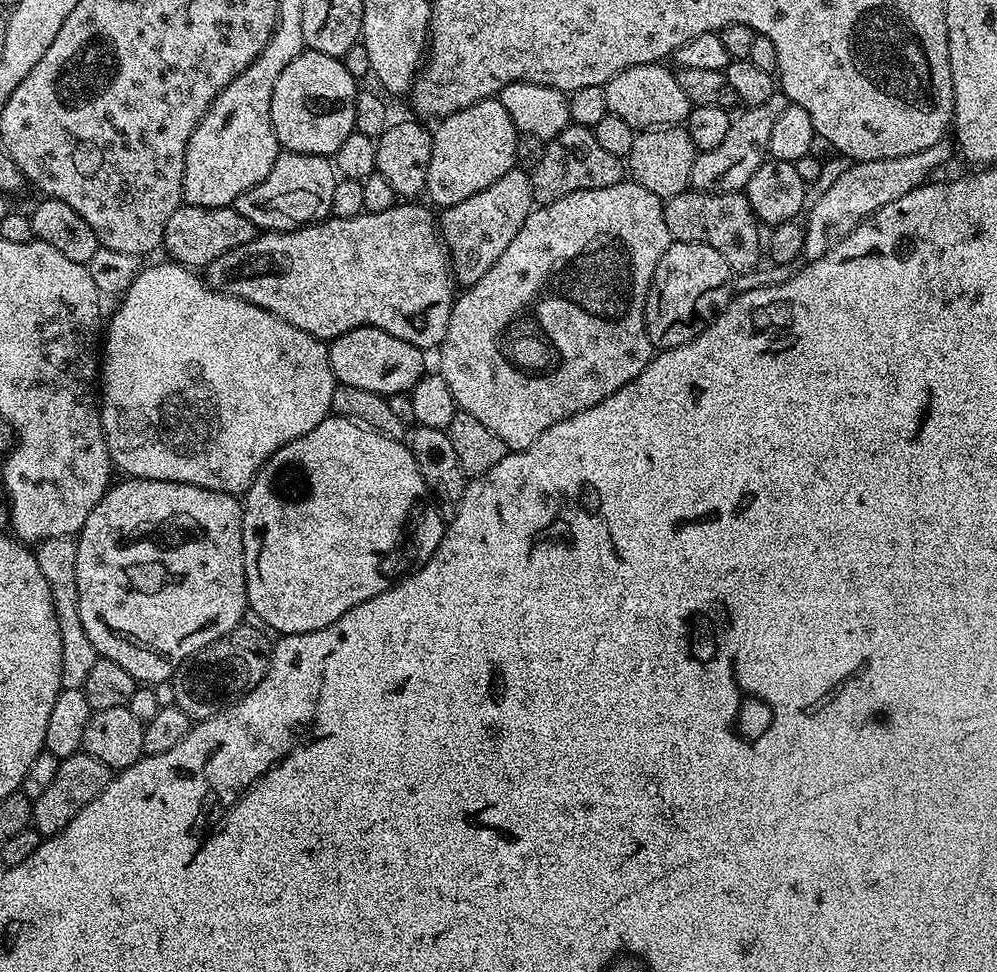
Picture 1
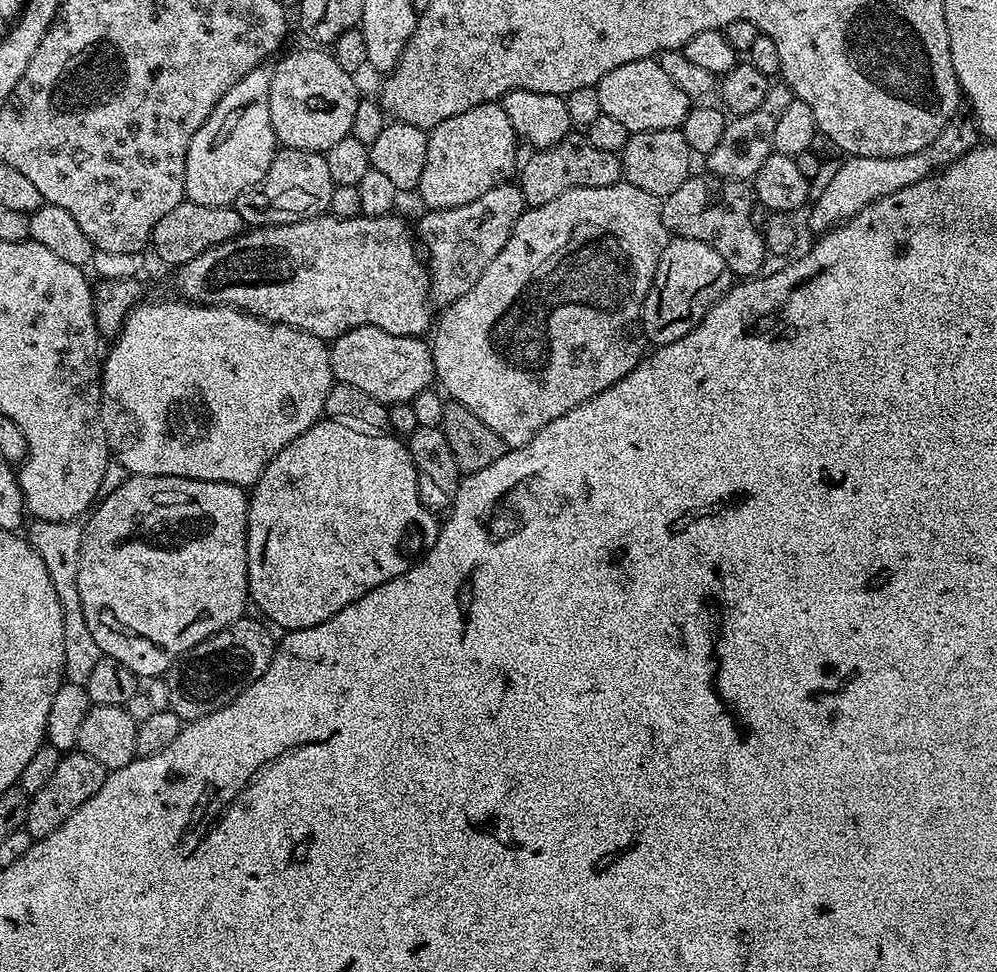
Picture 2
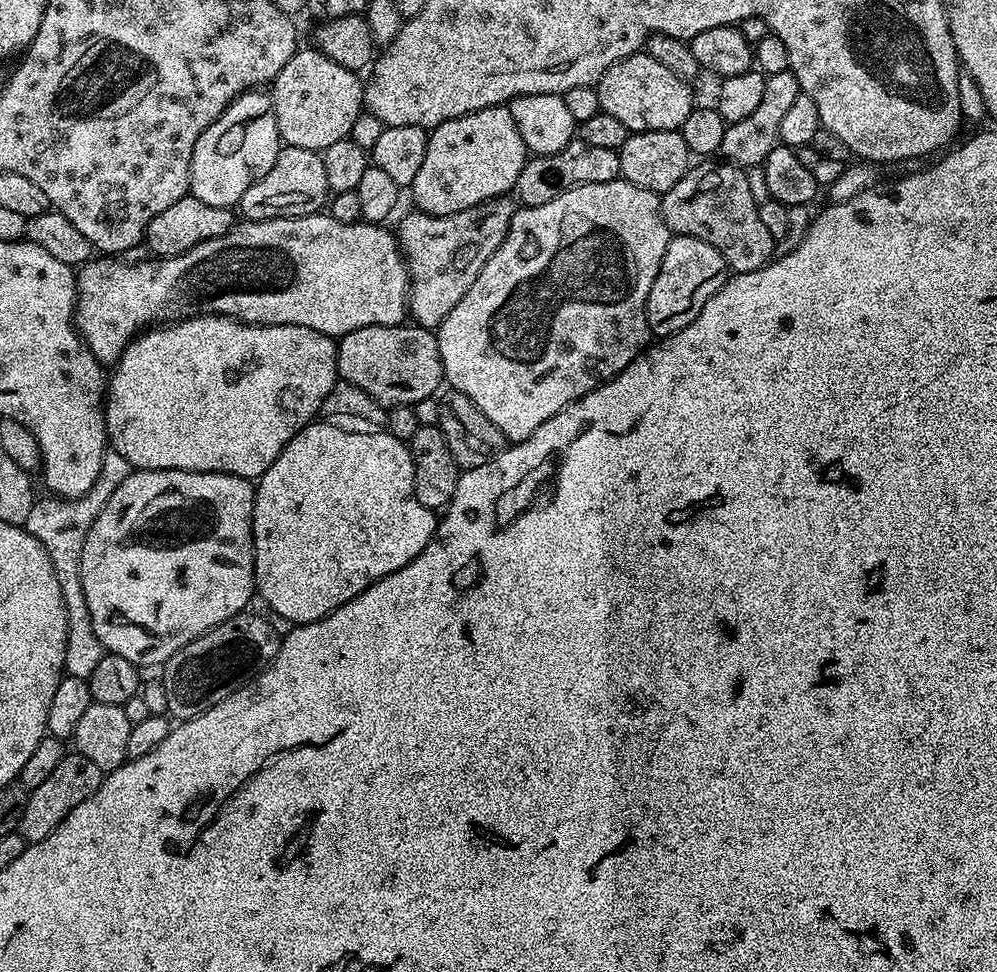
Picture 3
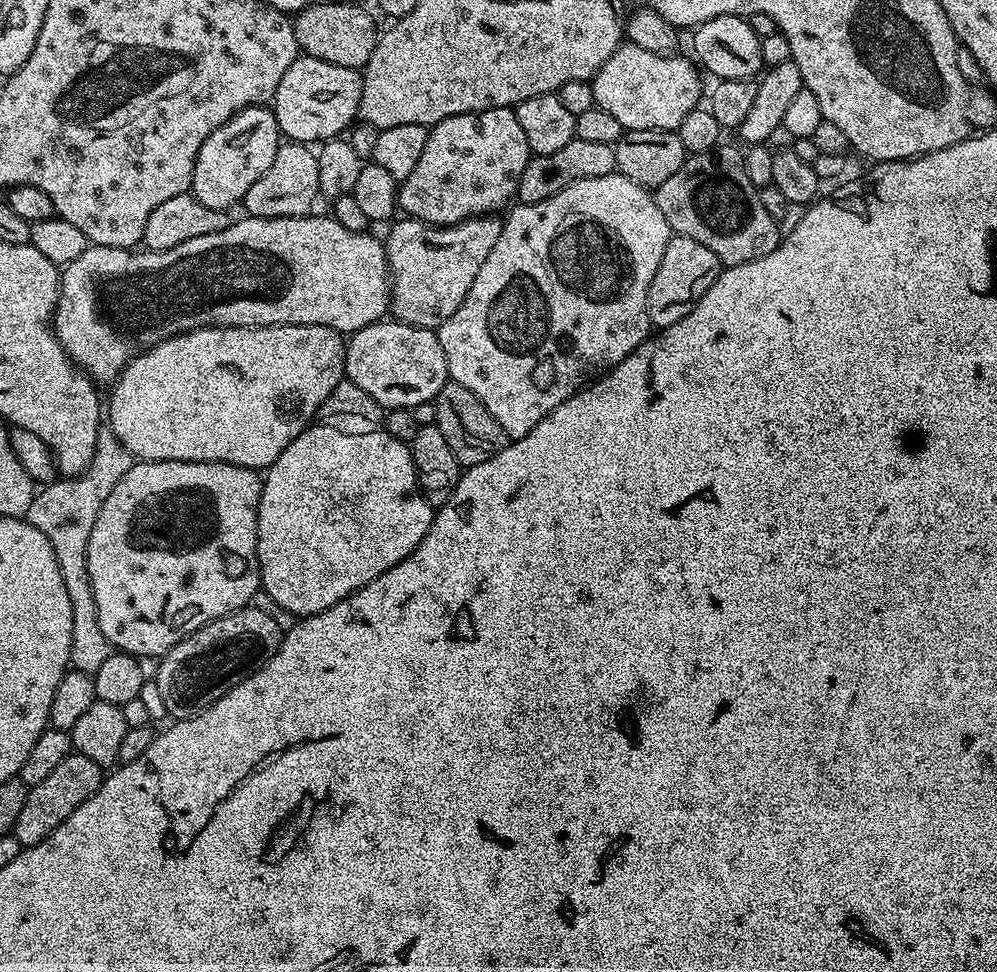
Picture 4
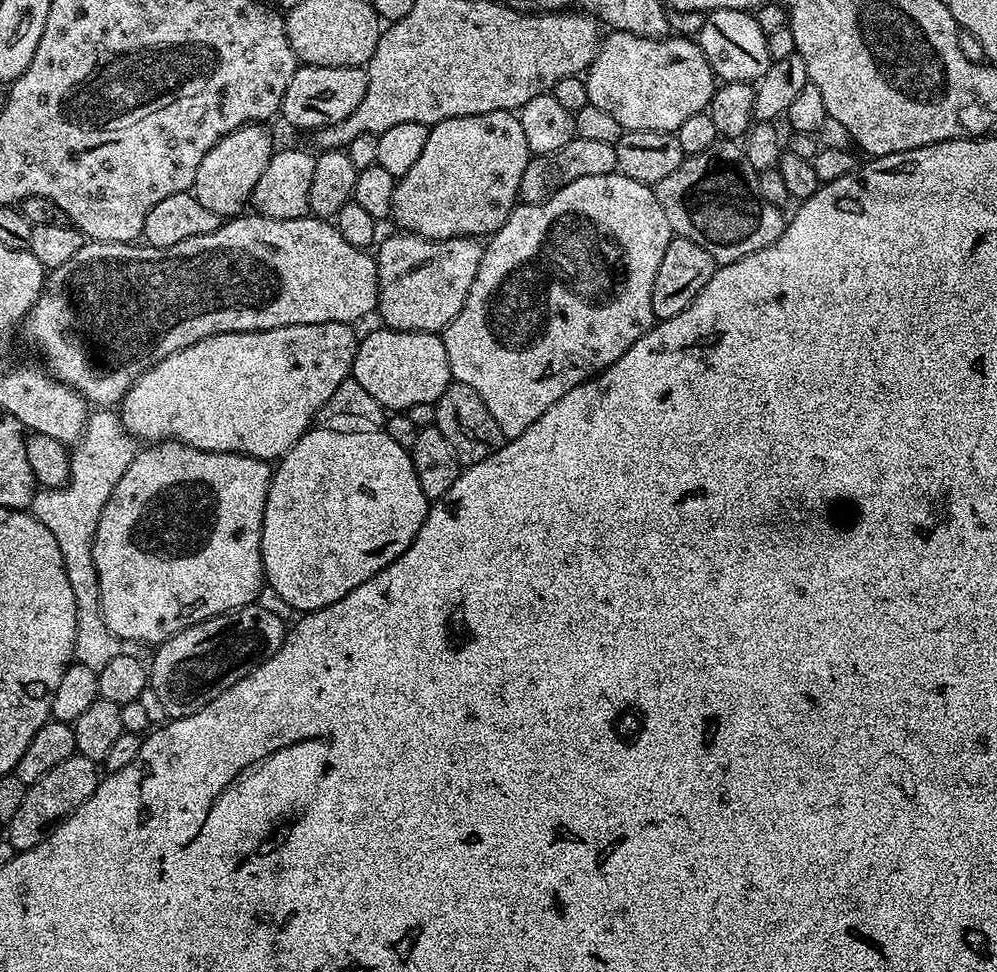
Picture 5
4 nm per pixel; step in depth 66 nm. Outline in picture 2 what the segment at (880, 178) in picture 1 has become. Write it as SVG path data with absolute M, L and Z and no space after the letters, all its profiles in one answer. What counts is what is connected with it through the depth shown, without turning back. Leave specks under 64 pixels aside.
M957 114L950 122L946 122L944 129L930 142L930 146L922 146L914 154L905 156L848 156L843 162L837 163L834 178L818 194L810 204L808 223L813 233L823 234L829 228L843 224L858 210L862 210L870 202L882 198L886 194L894 194L894 190L902 190L906 186L912 186L914 182L922 182L922 178L933 175L948 168L958 158L976 147L978 133L976 125L968 114Z

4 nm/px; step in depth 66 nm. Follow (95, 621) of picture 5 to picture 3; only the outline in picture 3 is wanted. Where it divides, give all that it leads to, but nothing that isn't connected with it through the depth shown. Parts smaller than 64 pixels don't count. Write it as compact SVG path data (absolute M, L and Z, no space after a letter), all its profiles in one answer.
M108 450L102 458L102 470L90 486L90 490L81 496L71 498L47 498L37 499L30 510L30 518L26 518L23 527L28 533L50 554L50 562L54 566L54 574L58 574L58 587L62 589L62 602L66 606L66 658L64 659L64 671L74 678L87 680L90 674L94 674L94 666L102 662L106 655L102 642L98 642L98 634L94 634L94 626L90 622L90 610L86 606L86 594L82 594L82 574L80 563L82 562L82 542L86 542L86 534L90 534L90 526L94 526L94 518L110 502L110 494L126 482L128 475L134 469L131 464L122 458L122 454Z

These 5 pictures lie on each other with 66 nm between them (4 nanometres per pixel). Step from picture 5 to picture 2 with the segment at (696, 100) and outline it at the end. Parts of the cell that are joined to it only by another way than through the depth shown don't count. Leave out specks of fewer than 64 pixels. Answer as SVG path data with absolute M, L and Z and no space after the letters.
M652 58L626 62L610 70L610 74L600 79L595 87L598 90L598 102L602 102L603 115L622 122L629 134L680 128L690 107L688 96L674 86L674 78L670 78L670 74L666 74L660 63Z

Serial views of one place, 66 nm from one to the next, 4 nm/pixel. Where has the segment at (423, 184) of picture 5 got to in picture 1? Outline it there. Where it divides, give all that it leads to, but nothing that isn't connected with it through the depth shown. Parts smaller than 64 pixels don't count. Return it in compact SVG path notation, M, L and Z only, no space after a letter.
M498 98L480 100L454 114L443 117L432 132L430 170L426 170L424 192L437 209L443 210L458 202L466 202L470 194L494 186L502 174L517 167L516 140L518 133L506 106Z

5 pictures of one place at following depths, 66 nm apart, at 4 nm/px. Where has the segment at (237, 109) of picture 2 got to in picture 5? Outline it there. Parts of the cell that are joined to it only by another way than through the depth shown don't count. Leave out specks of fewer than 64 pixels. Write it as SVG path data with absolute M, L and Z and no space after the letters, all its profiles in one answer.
M263 123L243 124L238 130L226 134L202 158L194 195L206 210L214 210L214 214L222 218L235 218L245 211L254 186L258 186L258 178L262 178L262 170L266 170L274 151L272 136L264 128L267 127Z

